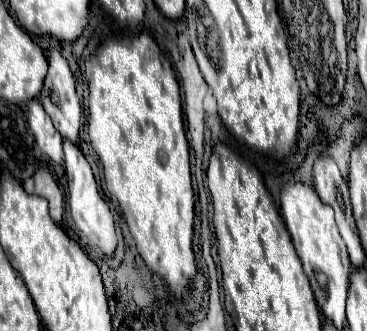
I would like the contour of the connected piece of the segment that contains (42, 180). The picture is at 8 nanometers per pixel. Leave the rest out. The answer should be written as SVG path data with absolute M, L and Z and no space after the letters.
M41 168L33 174L33 182L35 182L35 194L43 196L49 202L49 214L55 222L61 222L63 216L63 192L57 186L55 178L49 174L49 170Z

